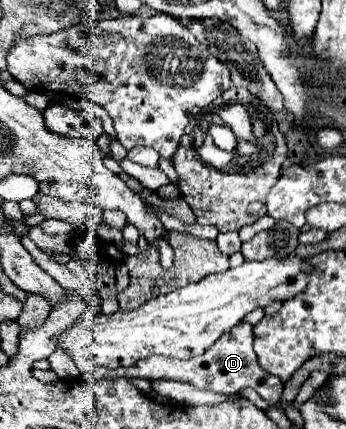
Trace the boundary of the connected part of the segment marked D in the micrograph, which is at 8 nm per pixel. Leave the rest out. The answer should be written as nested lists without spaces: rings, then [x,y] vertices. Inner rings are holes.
[[[241,321],[239,325],[235,325],[231,331],[223,333],[203,355],[181,361],[181,359],[171,359],[171,357],[159,357],[159,355],[151,355],[137,361],[135,365],[130,367],[119,367],[117,369],[107,369],[105,367],[97,367],[93,376],[96,380],[100,379],[117,379],[127,378],[145,378],[145,379],[175,379],[175,381],[185,381],[191,383],[199,389],[211,389],[217,393],[225,393],[225,395],[233,395],[245,387],[255,389],[269,405],[275,405],[283,393],[283,383],[279,381],[279,377],[267,373],[265,369],[259,367],[257,357],[253,353],[253,325]]]

